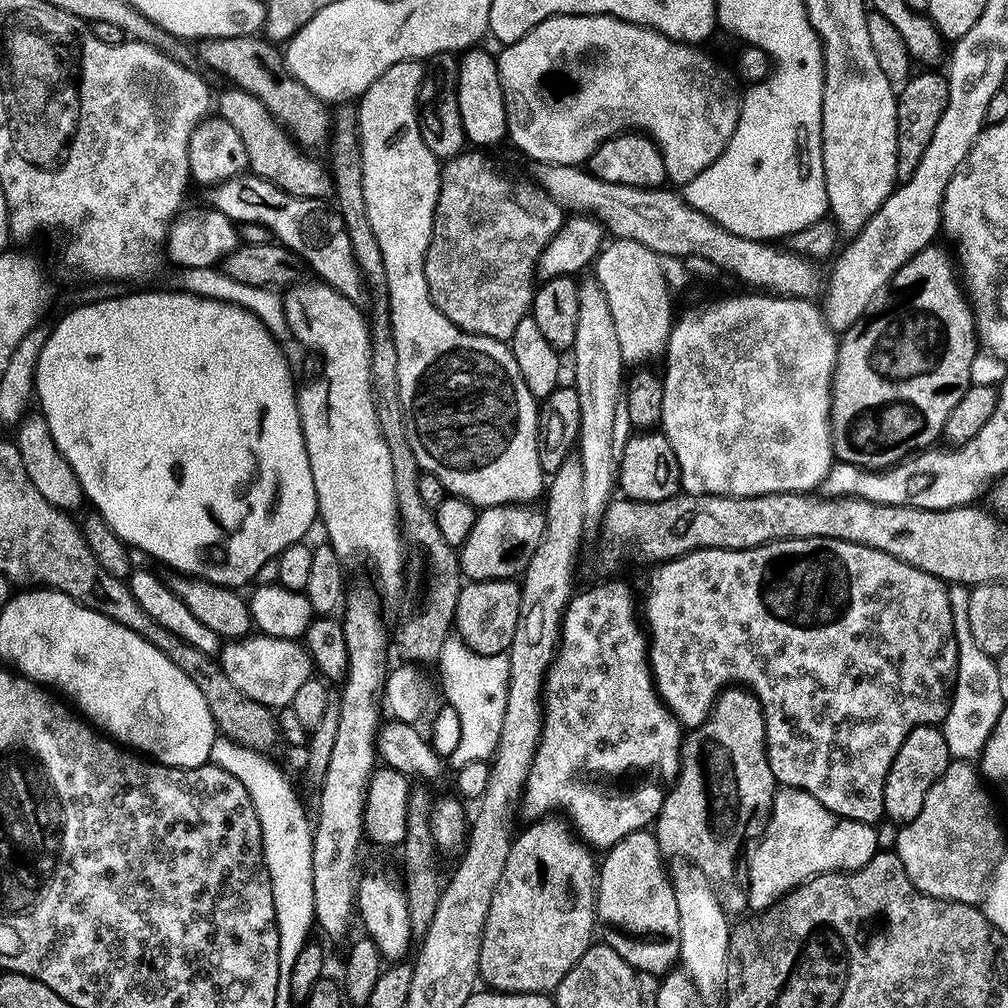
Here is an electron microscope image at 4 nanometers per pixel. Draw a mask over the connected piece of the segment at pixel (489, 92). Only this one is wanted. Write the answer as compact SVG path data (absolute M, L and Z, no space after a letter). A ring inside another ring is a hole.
M473 46L459 57L458 110L462 114L462 130L465 141L480 150L488 150L491 144L505 143L508 134L506 102L500 81L497 57L484 46Z

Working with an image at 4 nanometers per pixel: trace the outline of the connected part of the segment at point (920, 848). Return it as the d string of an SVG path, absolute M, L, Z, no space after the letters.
M953 759L942 778L938 778L938 782L930 786L918 818L914 818L897 831L900 833L897 834L894 844L894 851L904 867L904 875L908 877L913 888L939 900L953 900L973 906L983 901L990 877L1000 859L1006 855L1004 832L1000 829L1000 820L996 817L996 804L991 795L993 796L993 793L982 779L981 773L971 763L957 759Z

